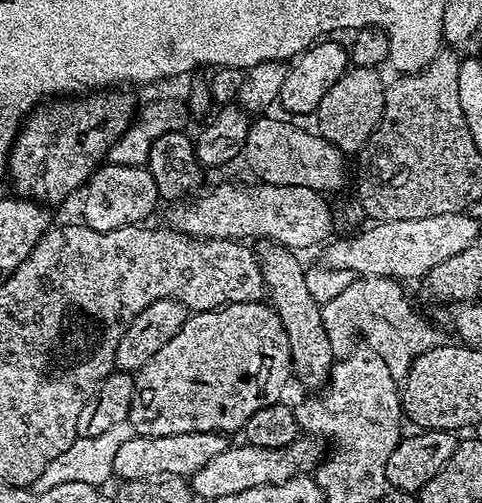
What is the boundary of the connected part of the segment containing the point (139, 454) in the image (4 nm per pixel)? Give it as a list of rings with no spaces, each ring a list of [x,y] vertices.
[[[194,432],[193,434],[173,434],[172,436],[134,436],[129,442],[117,449],[117,458],[113,461],[113,473],[120,481],[136,480],[137,478],[157,478],[159,474],[177,474],[191,477],[205,466],[205,462],[217,458],[217,454],[225,454],[229,440],[221,432]]]

